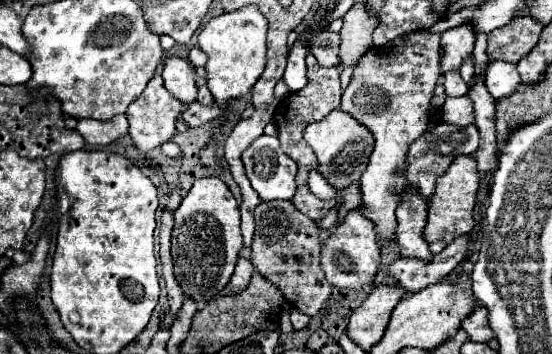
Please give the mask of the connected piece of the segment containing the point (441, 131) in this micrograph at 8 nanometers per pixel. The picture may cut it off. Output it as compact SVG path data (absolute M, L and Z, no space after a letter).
M439 122L437 128L431 134L423 134L407 154L407 188L419 188L419 192L425 198L431 198L433 194L433 182L451 166L451 162L465 154L471 156L477 152L479 146L479 130L475 124L469 126L455 126L447 122Z

